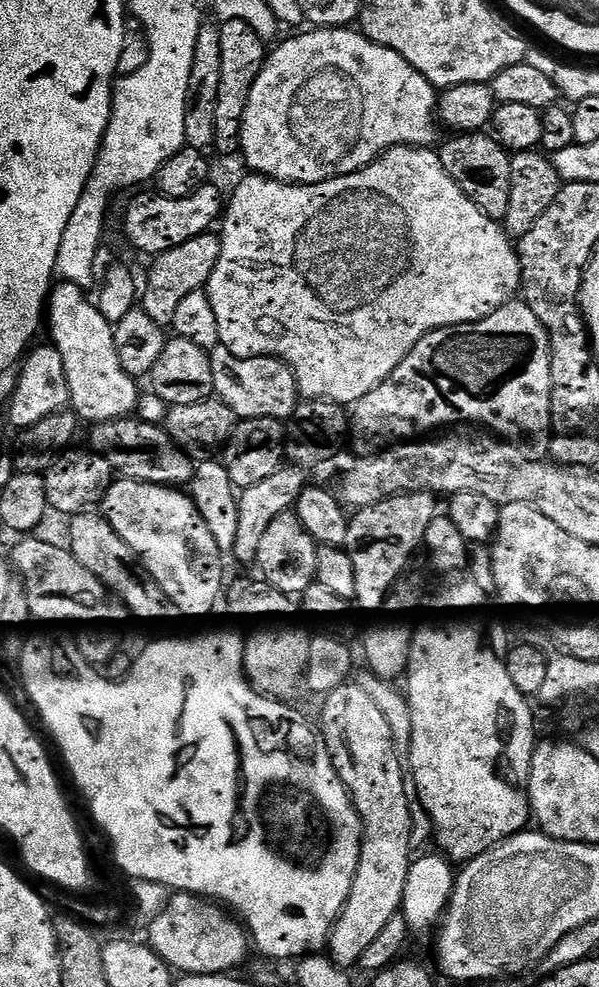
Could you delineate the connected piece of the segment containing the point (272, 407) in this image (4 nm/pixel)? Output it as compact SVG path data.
M218 347L211 349L212 369L214 370L214 396L240 420L254 418L274 418L281 422L291 420L296 413L296 405L302 397L292 368L274 356L255 356L238 358L230 350Z

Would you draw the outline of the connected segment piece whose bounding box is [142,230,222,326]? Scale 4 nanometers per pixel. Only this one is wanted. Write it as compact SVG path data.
M208 231L201 236L190 238L182 245L157 255L151 262L152 269L148 272L148 281L142 284L142 307L154 322L162 326L171 325L178 306L186 297L201 291L207 285L210 274L222 254L220 237L215 231Z

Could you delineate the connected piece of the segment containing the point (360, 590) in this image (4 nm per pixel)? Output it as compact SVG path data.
M428 491L403 492L397 496L387 496L374 506L355 509L348 522L348 537L344 548L354 562L354 604L357 609L376 614L383 609L388 597L397 584L401 583L404 571L416 551L421 551L426 529L438 515L437 497Z

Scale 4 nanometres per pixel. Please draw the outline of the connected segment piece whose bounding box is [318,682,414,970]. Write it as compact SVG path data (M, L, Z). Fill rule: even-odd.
M349 682L338 686L329 696L323 697L324 709L320 712L318 731L330 754L332 769L346 786L352 804L362 826L362 842L360 843L360 858L355 880L351 886L346 906L340 912L335 926L329 936L328 954L340 968L353 969L370 948L375 938L378 938L383 927L396 916L403 907L406 878L409 877L412 853L412 804L406 794L406 782L402 774L402 761L398 758L398 750L394 746L394 734L390 734L390 725L382 710L374 706L370 694L358 682Z

